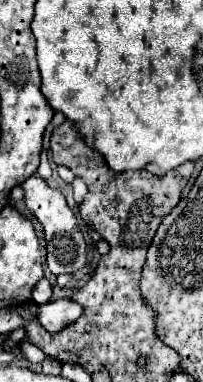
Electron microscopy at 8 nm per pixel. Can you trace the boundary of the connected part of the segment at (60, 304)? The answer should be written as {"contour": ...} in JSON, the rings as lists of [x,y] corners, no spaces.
{"contour":[[[69,298],[51,300],[37,306],[37,320],[47,332],[61,332],[65,326],[73,324],[83,314],[83,308]]]}

